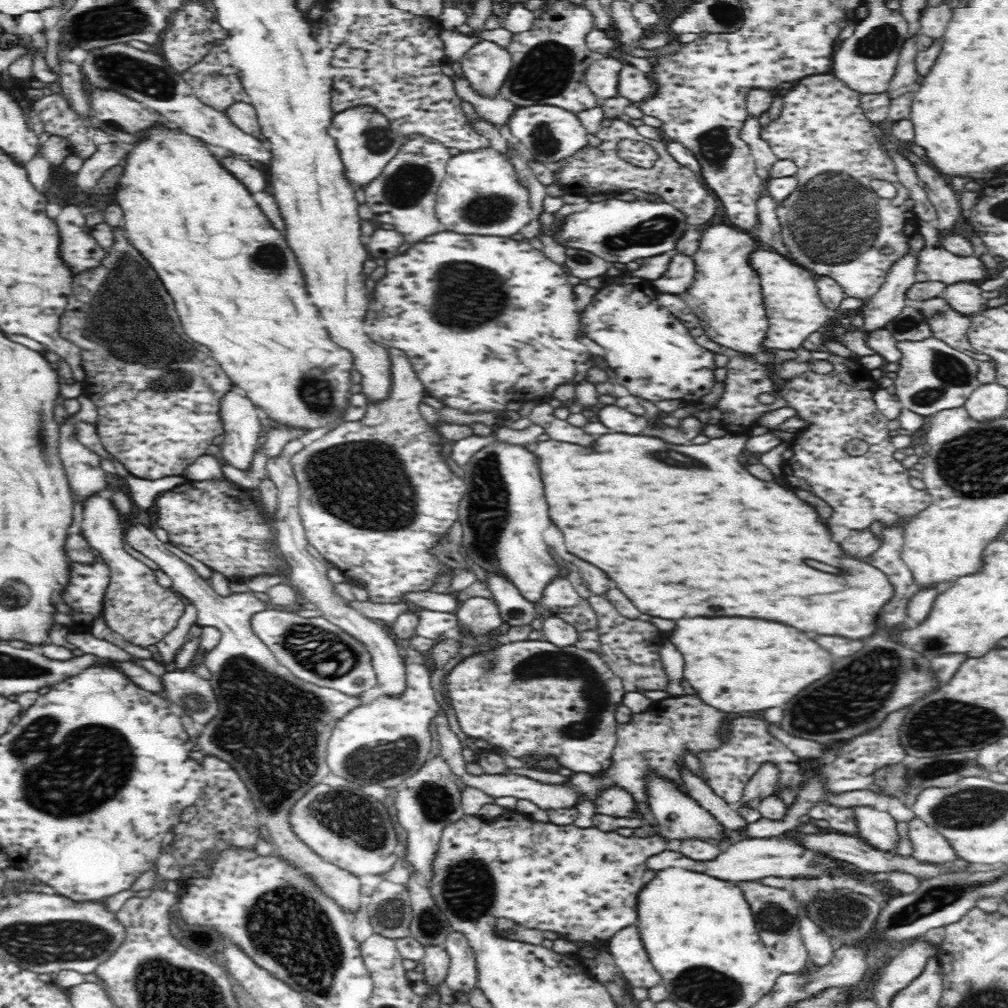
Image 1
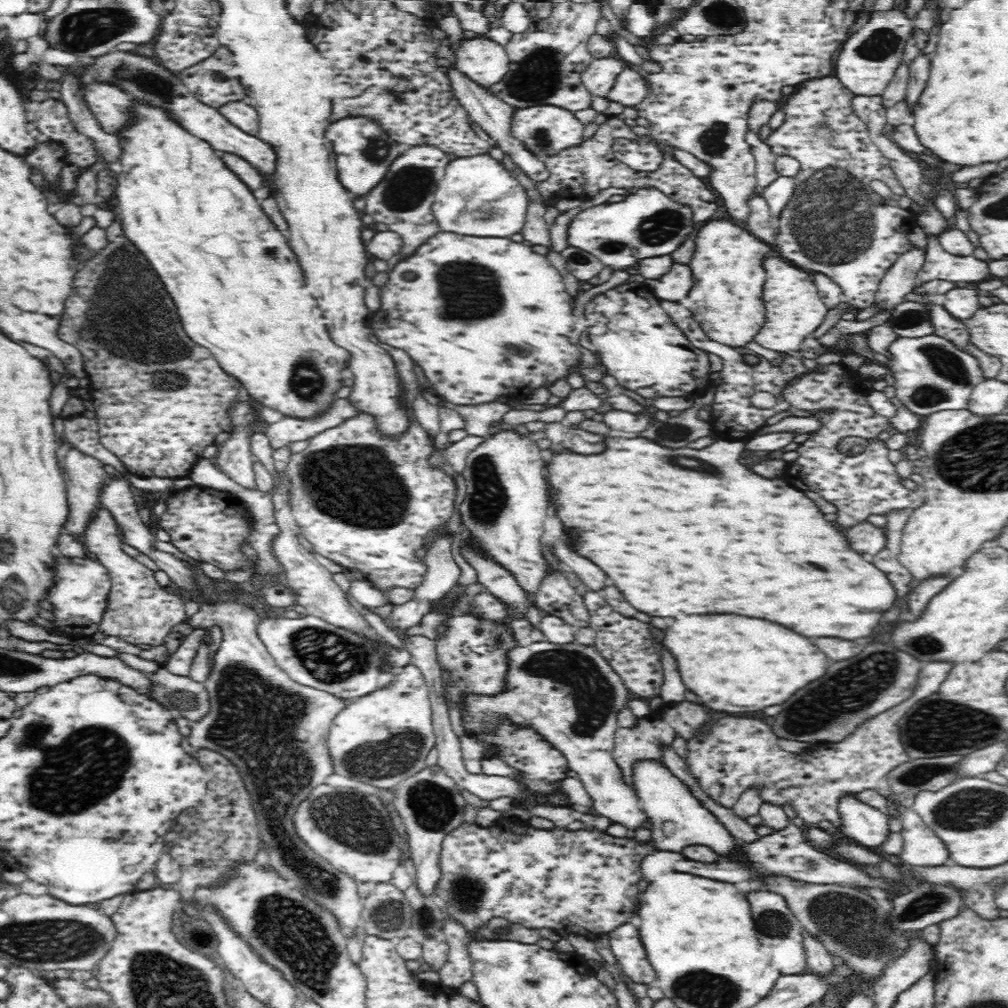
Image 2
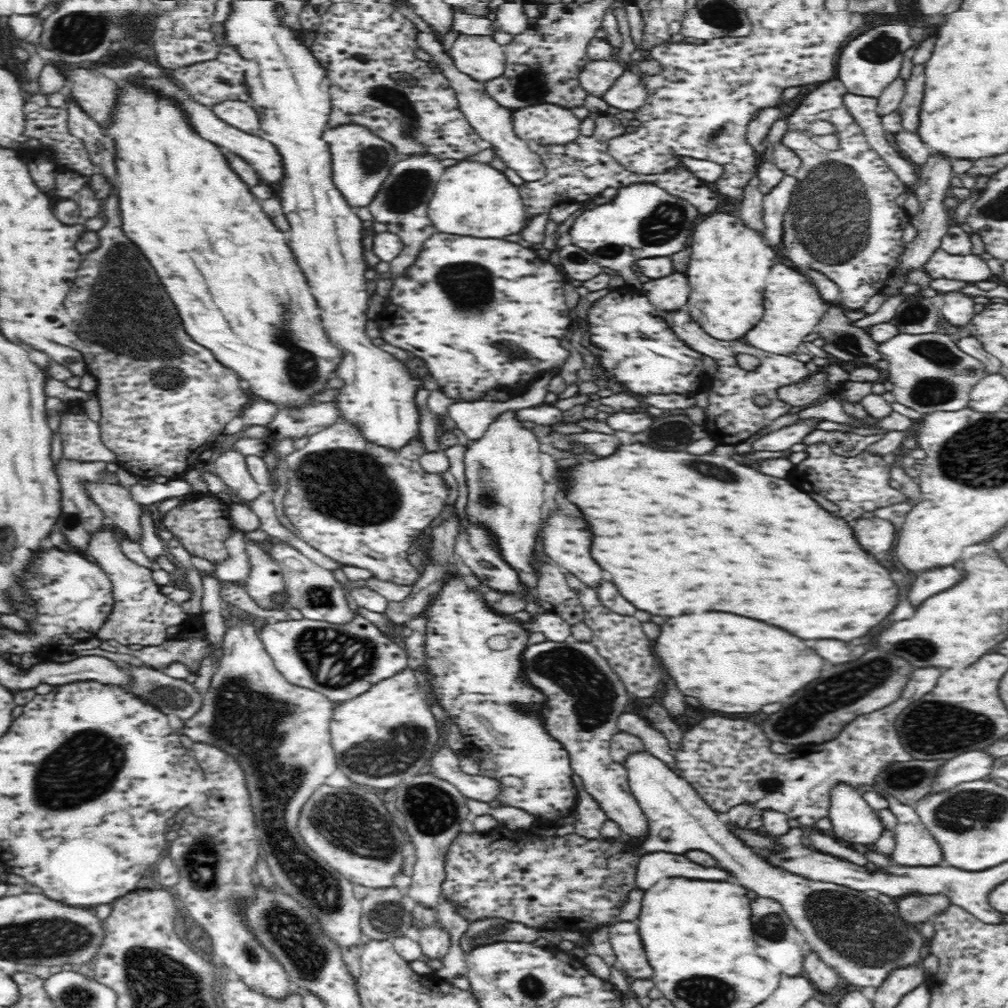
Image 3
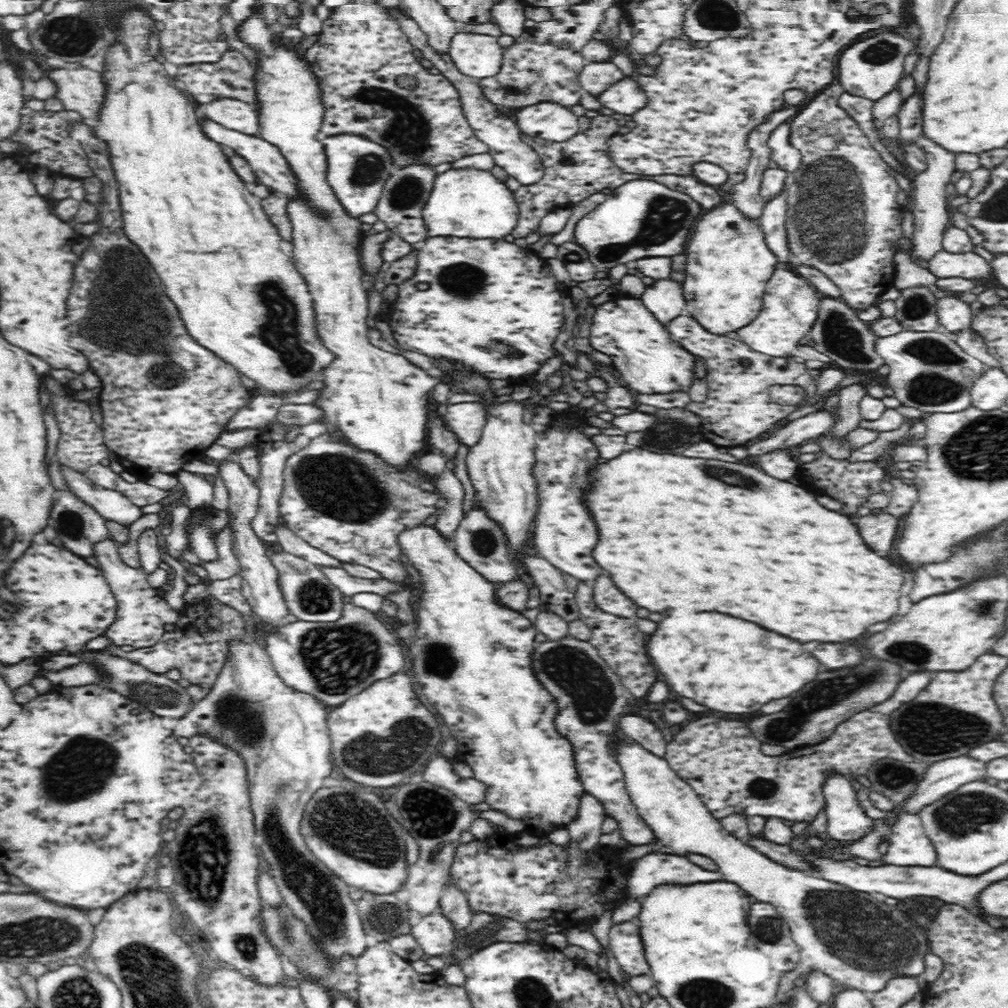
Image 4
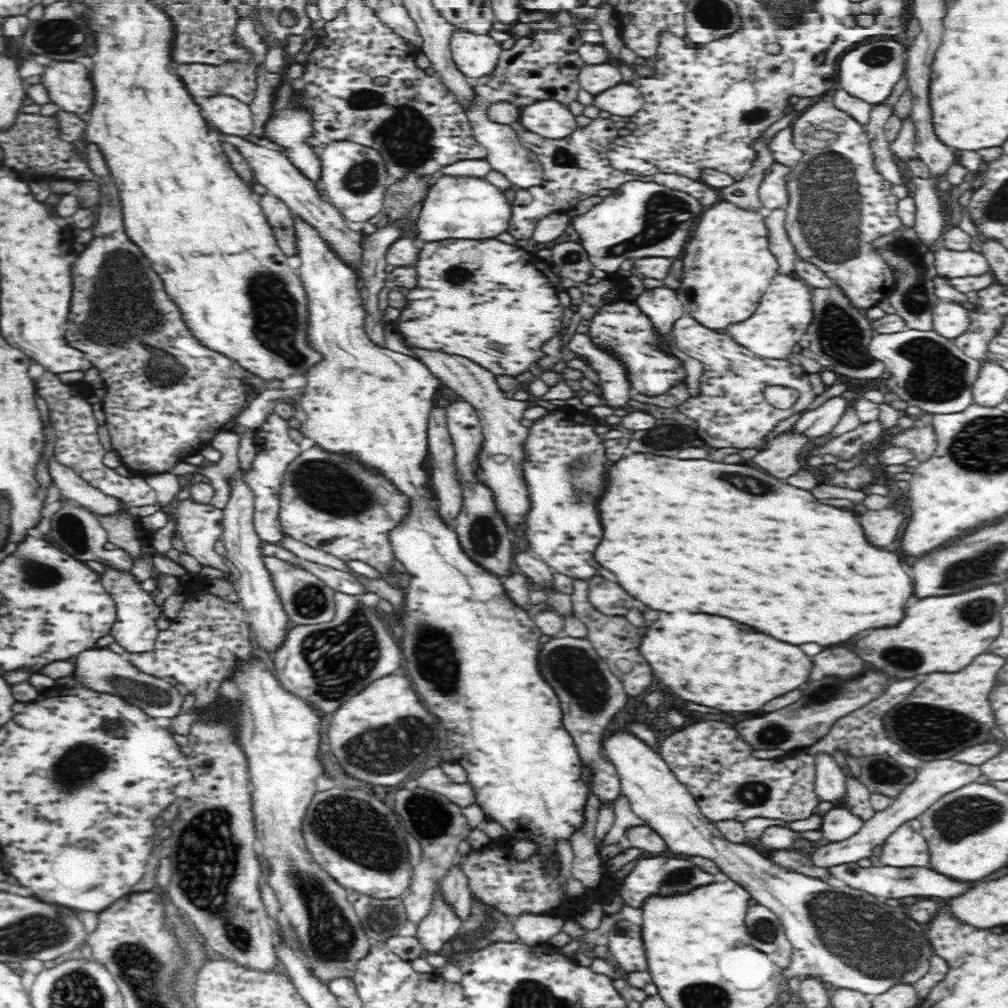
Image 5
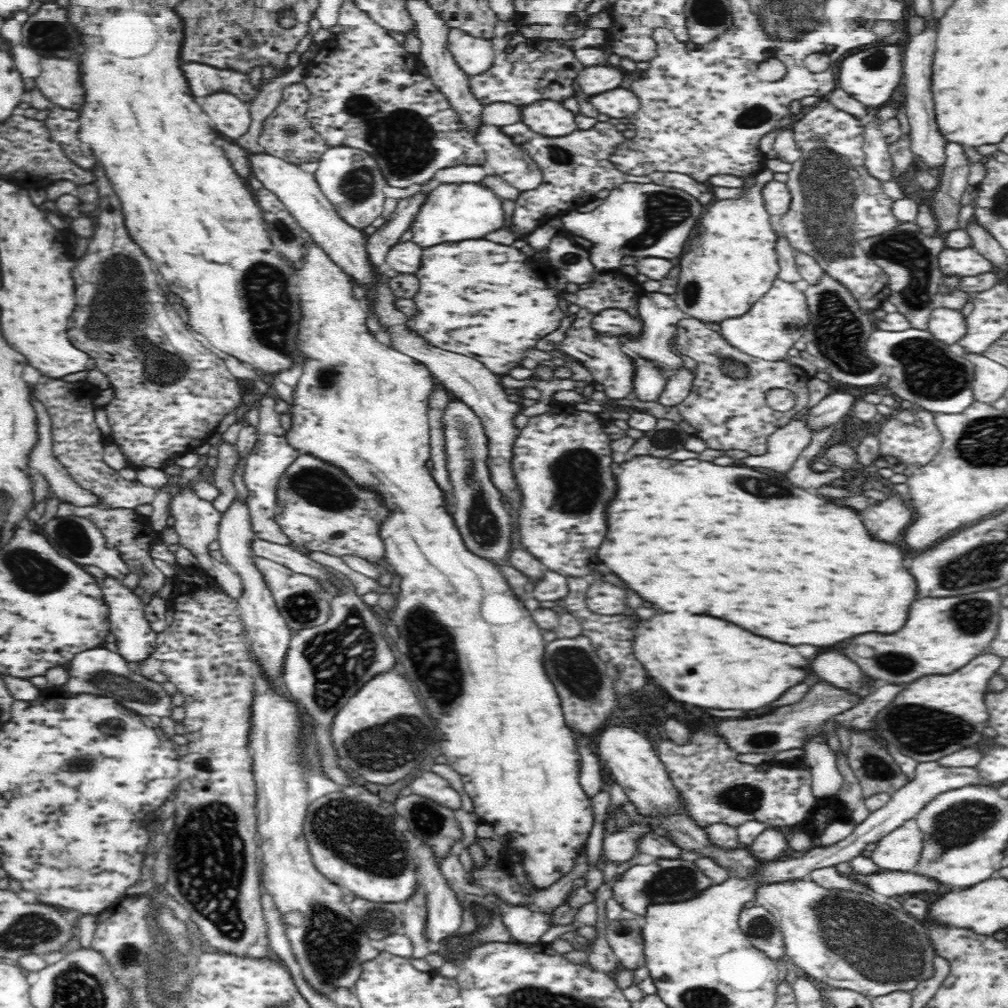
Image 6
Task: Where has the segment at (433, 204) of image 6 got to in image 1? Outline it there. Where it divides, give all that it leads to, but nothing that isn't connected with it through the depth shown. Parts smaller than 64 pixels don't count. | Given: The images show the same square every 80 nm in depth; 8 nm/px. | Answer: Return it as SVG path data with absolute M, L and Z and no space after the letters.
M488 148L450 157L446 176L436 191L435 214L444 231L510 237L530 222L530 201L510 159Z

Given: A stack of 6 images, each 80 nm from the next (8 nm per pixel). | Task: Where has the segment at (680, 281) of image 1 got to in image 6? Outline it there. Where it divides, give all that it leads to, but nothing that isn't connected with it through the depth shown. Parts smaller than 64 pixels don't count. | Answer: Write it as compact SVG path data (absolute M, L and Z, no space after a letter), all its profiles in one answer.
M648 292L646 296L640 298L640 318L639 323L642 328L639 333L632 337L630 340L623 342L623 348L633 357L643 358L651 362L660 372L672 374L683 368L682 358L676 356L672 352L672 338L674 338L677 328L676 324L680 320L686 318L678 306L674 304L672 298L658 294L658 292Z

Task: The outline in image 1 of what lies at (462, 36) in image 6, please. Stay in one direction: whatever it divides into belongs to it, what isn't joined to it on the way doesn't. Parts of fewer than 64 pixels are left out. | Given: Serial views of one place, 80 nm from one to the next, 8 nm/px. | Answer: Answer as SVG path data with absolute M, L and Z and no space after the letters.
M480 39L456 61L456 65L478 93L495 97L512 68L513 60L504 47Z

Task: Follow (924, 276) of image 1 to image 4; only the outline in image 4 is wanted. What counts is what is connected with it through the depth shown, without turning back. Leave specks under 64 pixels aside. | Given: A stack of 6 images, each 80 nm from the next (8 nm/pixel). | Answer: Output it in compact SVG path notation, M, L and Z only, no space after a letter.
M940 250L929 261L930 272L940 278L966 278L968 280L991 280L990 263L983 252L950 253Z

